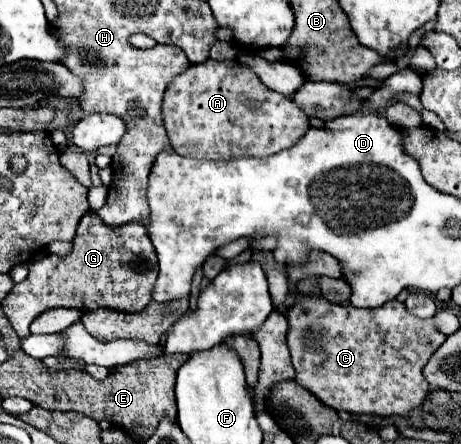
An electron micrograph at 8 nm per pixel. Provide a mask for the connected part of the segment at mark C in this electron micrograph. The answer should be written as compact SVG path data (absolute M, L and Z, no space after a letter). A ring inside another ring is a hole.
M309 294L309 296L303 296L299 298L289 310L287 310L287 320L289 320L289 332L287 332L287 346L291 350L291 358L293 358L293 366L297 370L297 378L299 384L303 388L307 388L309 392L313 392L323 404L327 404L329 408L333 410L345 410L345 412L351 412L351 414L377 414L377 416L407 416L407 412L411 408L417 408L419 404L423 404L425 396L429 394L429 384L427 380L423 378L423 366L427 364L429 356L435 352L435 348L439 348L443 342L445 342L445 334L441 334L433 322L433 318L427 318L427 320L419 320L415 316L411 316L407 310L405 310L405 304L399 302L399 300L391 300L387 304L383 304L381 308L355 308L351 304L331 304L327 302L323 296L315 296L315 294Z

